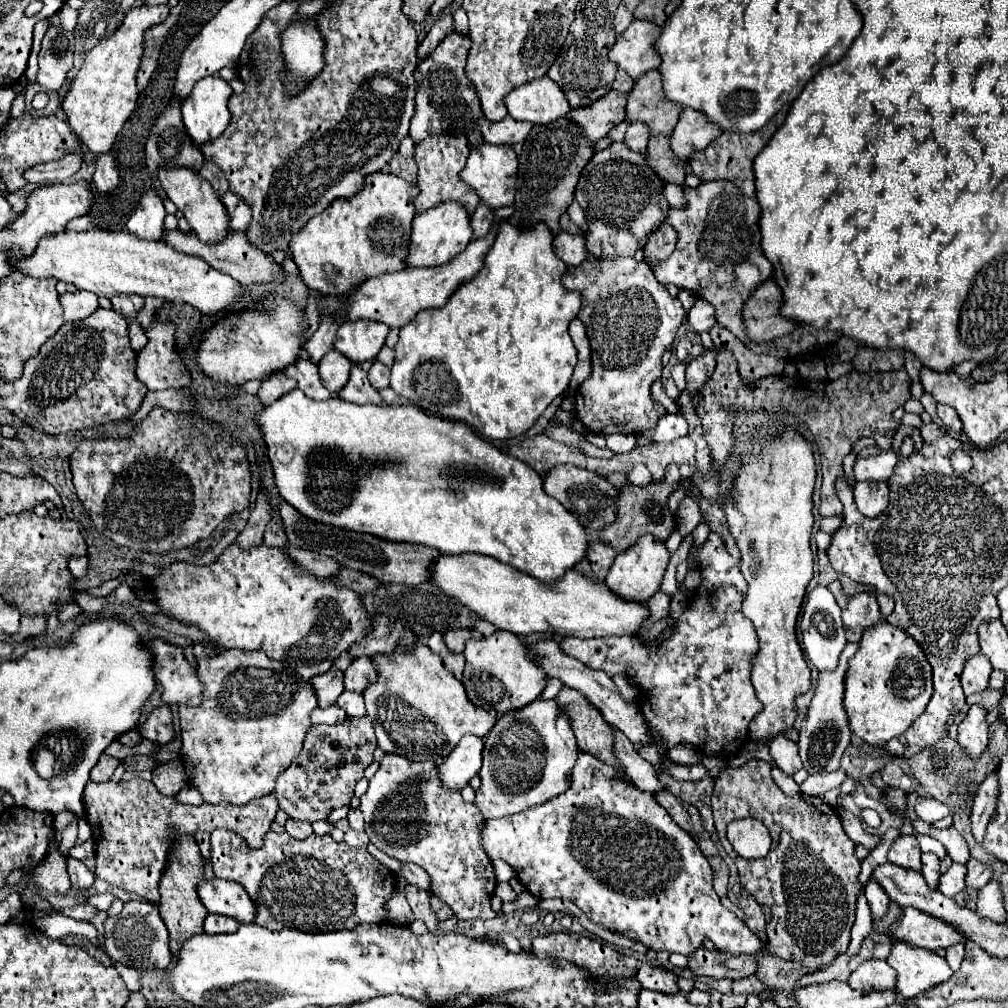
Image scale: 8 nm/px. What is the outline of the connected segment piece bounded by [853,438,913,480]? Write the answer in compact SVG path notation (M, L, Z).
M905 438L897 452L887 450L887 452L881 452L877 456L857 458L857 462L853 466L855 480L889 480L895 464L899 462L899 456L901 454L907 456L909 452L913 452L913 444L911 444L909 438Z

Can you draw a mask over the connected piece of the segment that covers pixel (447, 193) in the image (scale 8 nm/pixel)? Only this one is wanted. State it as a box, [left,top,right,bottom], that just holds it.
[415,132,479,214]

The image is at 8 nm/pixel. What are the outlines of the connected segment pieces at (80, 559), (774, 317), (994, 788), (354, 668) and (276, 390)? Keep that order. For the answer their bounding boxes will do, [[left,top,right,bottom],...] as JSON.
[[69,556,87,578],[743,278,797,344],[971,772,999,842],[345,656,375,692],[259,374,297,406]]

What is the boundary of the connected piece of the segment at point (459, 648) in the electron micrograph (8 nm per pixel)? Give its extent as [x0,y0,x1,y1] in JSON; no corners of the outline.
[445,628,473,652]

